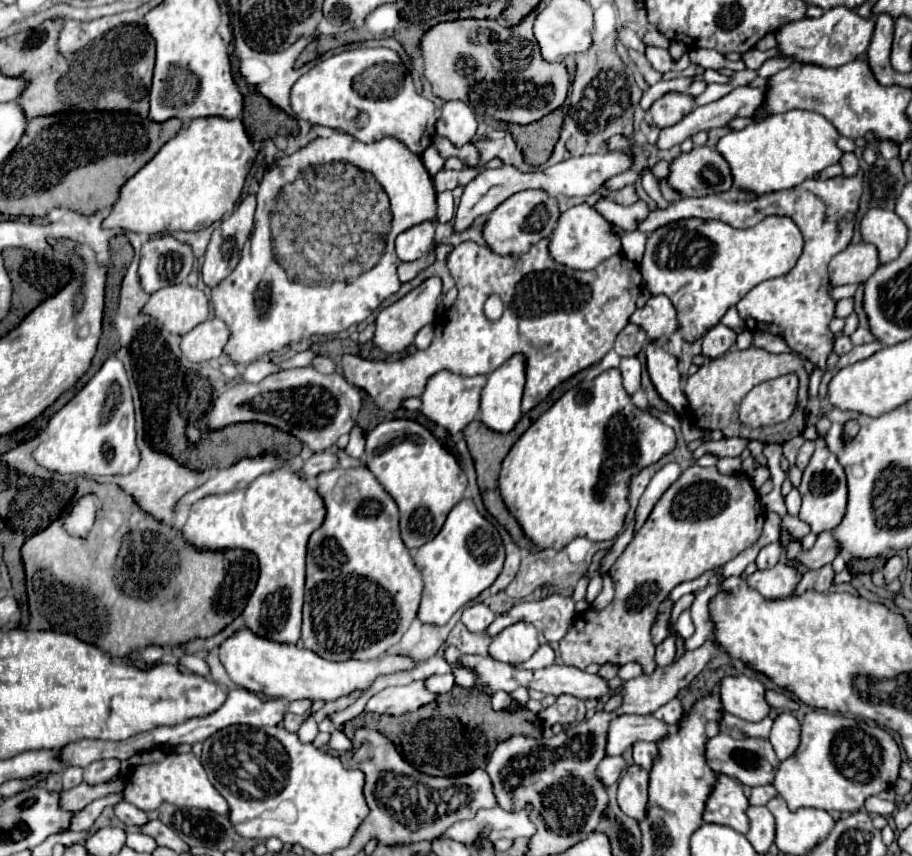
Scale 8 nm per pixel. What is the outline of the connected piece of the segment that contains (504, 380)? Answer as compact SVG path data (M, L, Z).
M515 354L501 368L487 376L481 392L481 422L507 434L521 420L521 394L525 386L525 358Z

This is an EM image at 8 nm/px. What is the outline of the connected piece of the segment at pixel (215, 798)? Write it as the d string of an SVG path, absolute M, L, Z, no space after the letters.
M193 752L187 754L169 754L159 764L145 764L139 766L133 776L125 782L125 800L139 810L155 810L161 806L161 802L187 806L187 808L201 808L201 810L213 810L217 814L229 814L229 804L225 798L215 790L215 786L209 782L199 758L195 758Z

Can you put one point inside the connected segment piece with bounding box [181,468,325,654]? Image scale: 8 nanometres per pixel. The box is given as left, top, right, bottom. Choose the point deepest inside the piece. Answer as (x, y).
(273, 518)

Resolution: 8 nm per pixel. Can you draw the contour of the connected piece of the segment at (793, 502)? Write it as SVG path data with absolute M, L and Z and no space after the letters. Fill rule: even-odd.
M791 488L791 492L785 496L785 506L787 506L787 512L797 516L799 514L799 506L801 506L801 494L797 488Z

